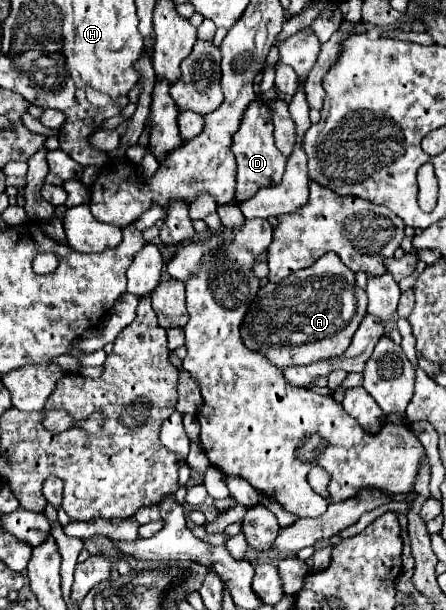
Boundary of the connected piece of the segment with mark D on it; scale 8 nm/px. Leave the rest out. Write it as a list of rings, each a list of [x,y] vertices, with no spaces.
[[[259,98],[253,102],[253,106],[249,106],[245,110],[241,126],[233,136],[231,150],[237,158],[237,194],[235,194],[235,198],[239,202],[249,200],[263,186],[277,186],[281,182],[287,158],[277,150],[277,146],[273,142],[273,124],[271,124],[269,108],[267,108],[267,104],[259,102]]]

